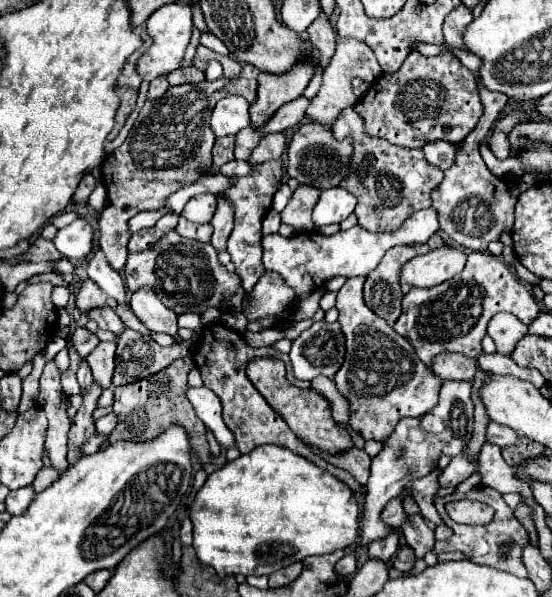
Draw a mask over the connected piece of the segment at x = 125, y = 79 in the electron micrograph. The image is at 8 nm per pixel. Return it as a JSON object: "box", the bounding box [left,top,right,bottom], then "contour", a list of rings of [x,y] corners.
{"box":[118,33,152,90],"contour":[[[144,33],[142,39],[143,44],[141,47],[126,60],[126,64],[124,64],[124,68],[122,68],[120,76],[118,76],[118,86],[126,86],[126,88],[130,88],[130,90],[138,90],[138,88],[140,88],[140,80],[138,80],[138,74],[134,72],[134,66],[136,66],[138,58],[140,58],[150,47],[150,44],[152,44],[152,39],[147,34]]]}

